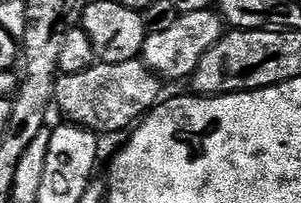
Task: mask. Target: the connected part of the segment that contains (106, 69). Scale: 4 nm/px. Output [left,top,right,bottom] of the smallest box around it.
[53,59,163,135]

